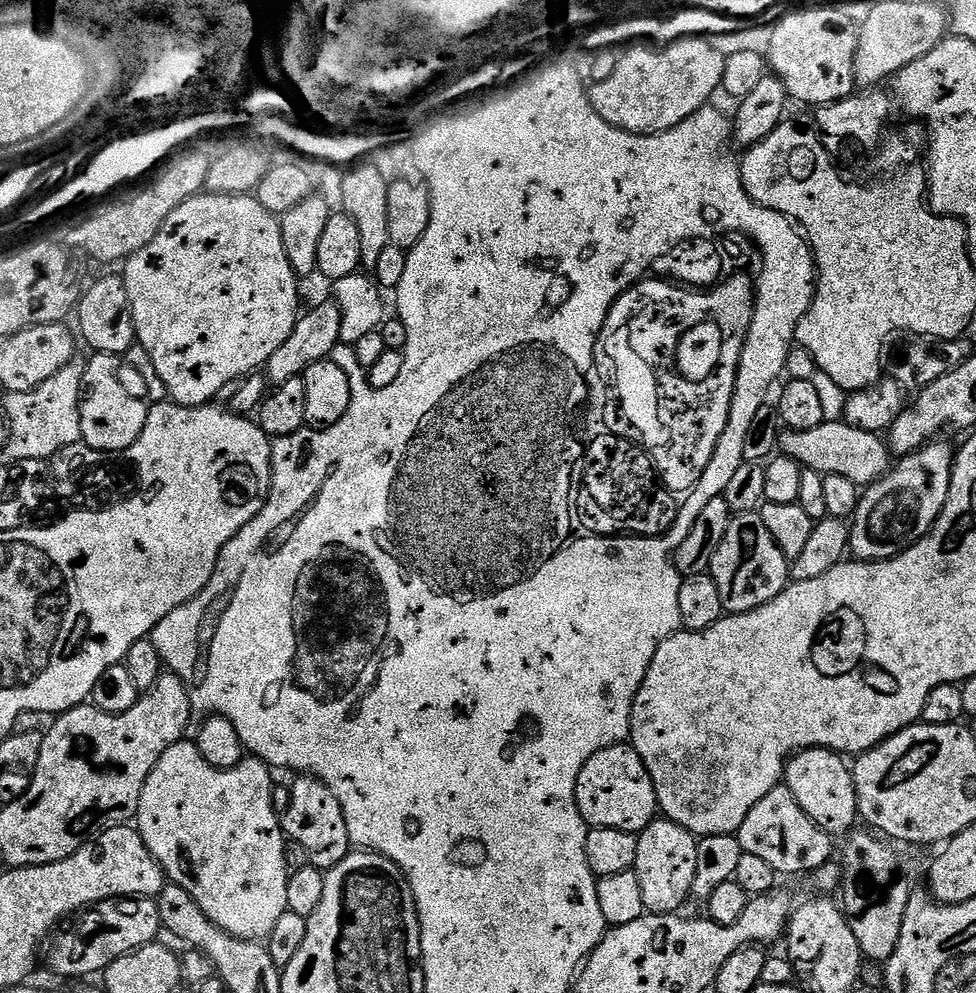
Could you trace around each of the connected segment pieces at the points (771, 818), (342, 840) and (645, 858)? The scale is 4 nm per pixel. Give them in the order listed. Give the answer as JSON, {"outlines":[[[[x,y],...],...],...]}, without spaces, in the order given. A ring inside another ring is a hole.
{"outlines":[[[[777,786],[762,798],[746,814],[738,833],[740,848],[746,854],[763,858],[777,874],[784,872],[796,876],[799,872],[815,873],[823,864],[829,863],[828,843],[830,837],[798,806],[798,800],[786,786]]],[[[305,776],[295,780],[290,790],[289,805],[280,816],[281,828],[291,843],[293,841],[304,850],[311,867],[321,872],[328,871],[347,855],[350,846],[341,804],[320,780]]],[[[657,818],[636,836],[636,841],[638,854],[634,871],[638,900],[643,911],[658,916],[679,913],[680,907],[692,896],[698,859],[697,837],[673,820]]]]}

